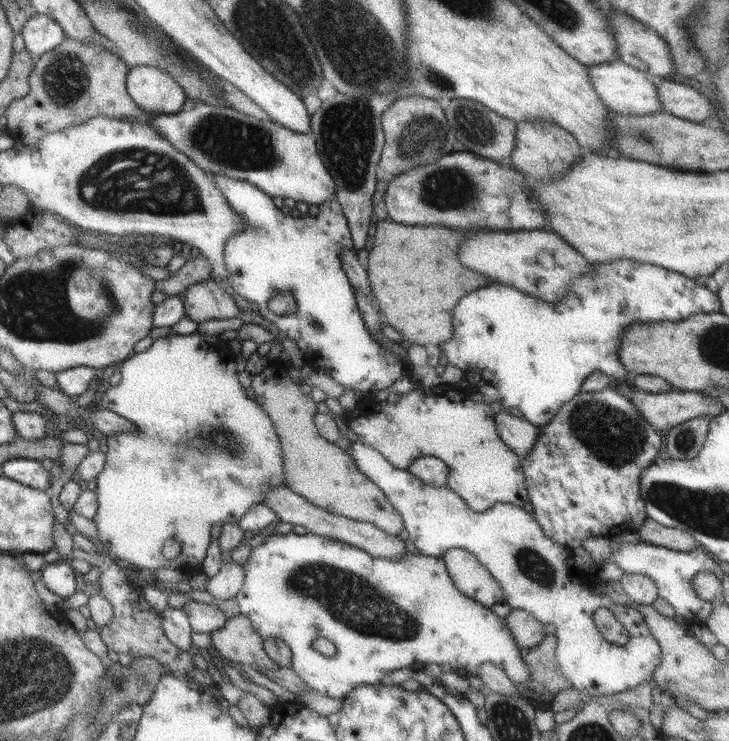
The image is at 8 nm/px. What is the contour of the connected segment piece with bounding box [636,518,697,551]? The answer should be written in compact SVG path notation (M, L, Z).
M646 518L637 532L639 541L667 547L669 550L690 551L697 546L694 538L684 530L669 528Z

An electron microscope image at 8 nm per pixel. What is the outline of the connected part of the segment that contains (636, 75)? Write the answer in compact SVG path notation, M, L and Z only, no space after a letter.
M618 58L609 63L589 65L587 78L589 78L595 94L613 113L645 115L663 110L663 106L659 104L659 96L657 96L656 80L649 78L643 71L621 62Z

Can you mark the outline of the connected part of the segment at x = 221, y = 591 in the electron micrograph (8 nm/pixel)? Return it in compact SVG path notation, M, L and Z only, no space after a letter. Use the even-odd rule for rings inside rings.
M232 560L221 564L220 569L208 578L205 591L217 599L233 598L243 586L243 565Z

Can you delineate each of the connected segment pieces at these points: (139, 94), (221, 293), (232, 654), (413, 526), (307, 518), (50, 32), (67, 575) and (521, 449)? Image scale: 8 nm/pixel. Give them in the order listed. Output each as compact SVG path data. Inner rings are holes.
M133 66L127 71L125 90L145 112L175 114L186 101L183 88L155 66Z
M211 277L203 283L195 282L187 286L180 296L185 311L183 316L195 322L235 318L241 314L233 298Z
M241 614L227 618L223 627L209 635L210 642L219 656L236 662L238 668L242 664L249 664L261 672L261 669L275 670L278 667L278 664L265 654L261 635L251 627L249 618Z
M351 442L347 453L355 462L358 470L375 483L387 497L389 504L399 513L403 526L407 530L408 539L415 547L415 551L435 558L442 557L449 548L463 548L479 561L485 570L493 576L503 592L503 602L511 609L520 609L531 614L532 618L539 620L543 625L552 624L555 627L556 636L555 660L557 668L561 670L563 678L569 680L570 688L579 690L581 694L590 697L603 696L627 696L639 682L652 684L651 674L655 666L661 660L661 649L657 640L651 636L642 615L625 605L615 604L607 595L593 594L591 586L584 587L587 578L574 571L571 549L557 545L557 543L543 535L539 523L533 517L532 512L527 512L523 507L509 503L498 502L487 510L476 513L471 510L457 493L449 489L447 485L437 487L421 482L407 469L394 468L375 448L363 444L363 442ZM598 608L607 608L615 619L627 630L629 640L622 646L608 643L601 637L593 623L592 615Z
M285 484L269 489L265 493L265 499L263 499L262 503L275 512L280 522L304 526L308 532L335 538L335 540L360 548L363 552L367 552L367 554L373 557L395 559L403 557L407 552L405 543L398 536L391 536L368 522L356 521L341 515L331 514L307 502L303 497L291 491Z
M37 12L24 22L19 33L34 65L44 52L55 48L65 38L59 23Z
M67 560L47 563L37 576L43 581L47 589L57 593L62 599L67 599L75 590L75 574Z
M495 412L494 422L503 444L506 444L509 450L520 458L527 455L533 443L537 441L539 428L522 417L512 416L505 412Z

